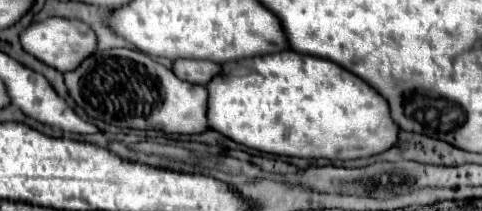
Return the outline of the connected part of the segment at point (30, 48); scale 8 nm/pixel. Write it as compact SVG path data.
M51 17L45 19L43 23L31 23L29 29L23 31L23 49L31 55L35 55L39 61L47 63L49 67L65 73L77 69L87 57L95 53L97 47L97 35L95 31L85 25L79 19L61 19L61 17Z

